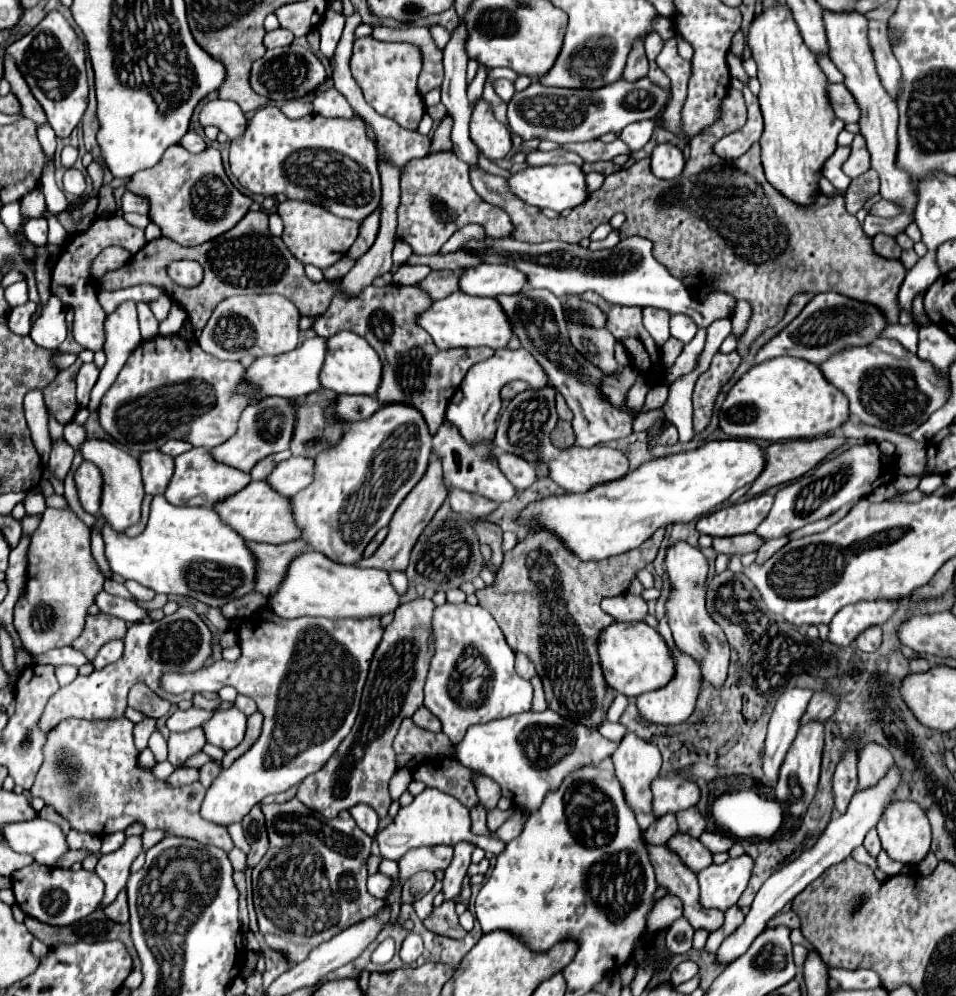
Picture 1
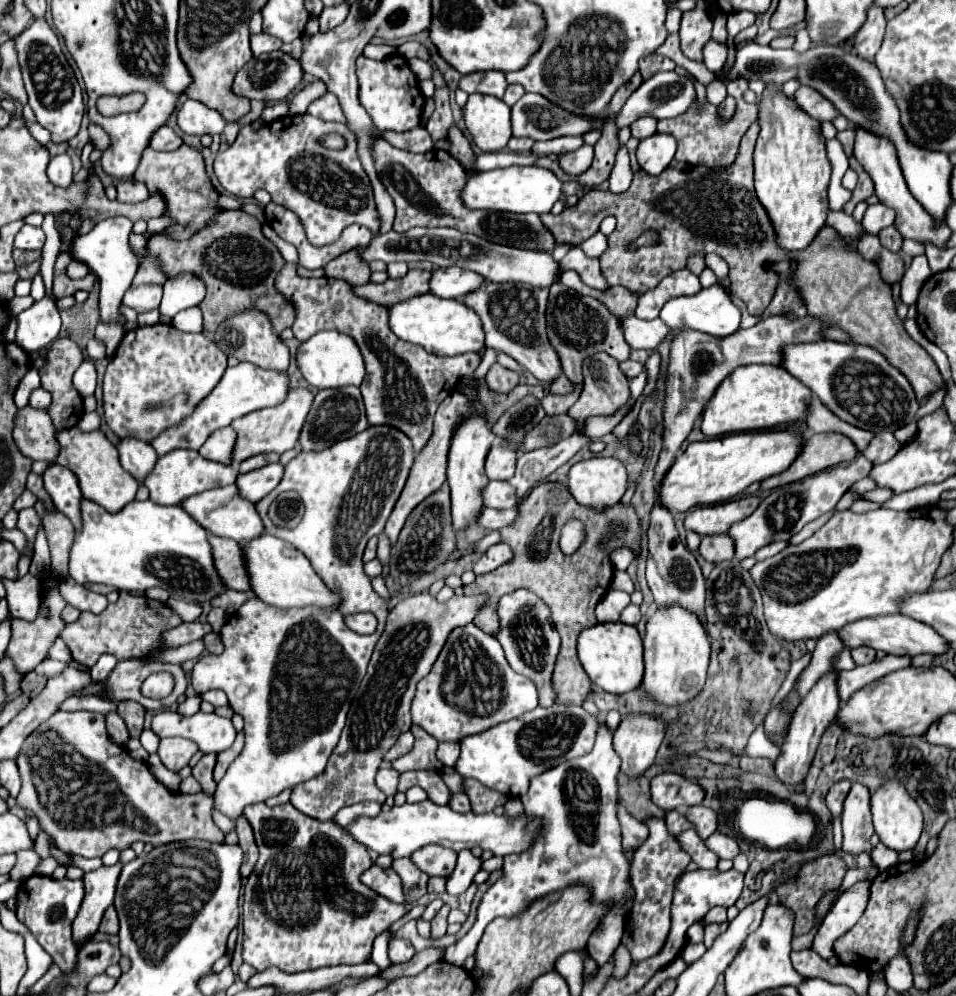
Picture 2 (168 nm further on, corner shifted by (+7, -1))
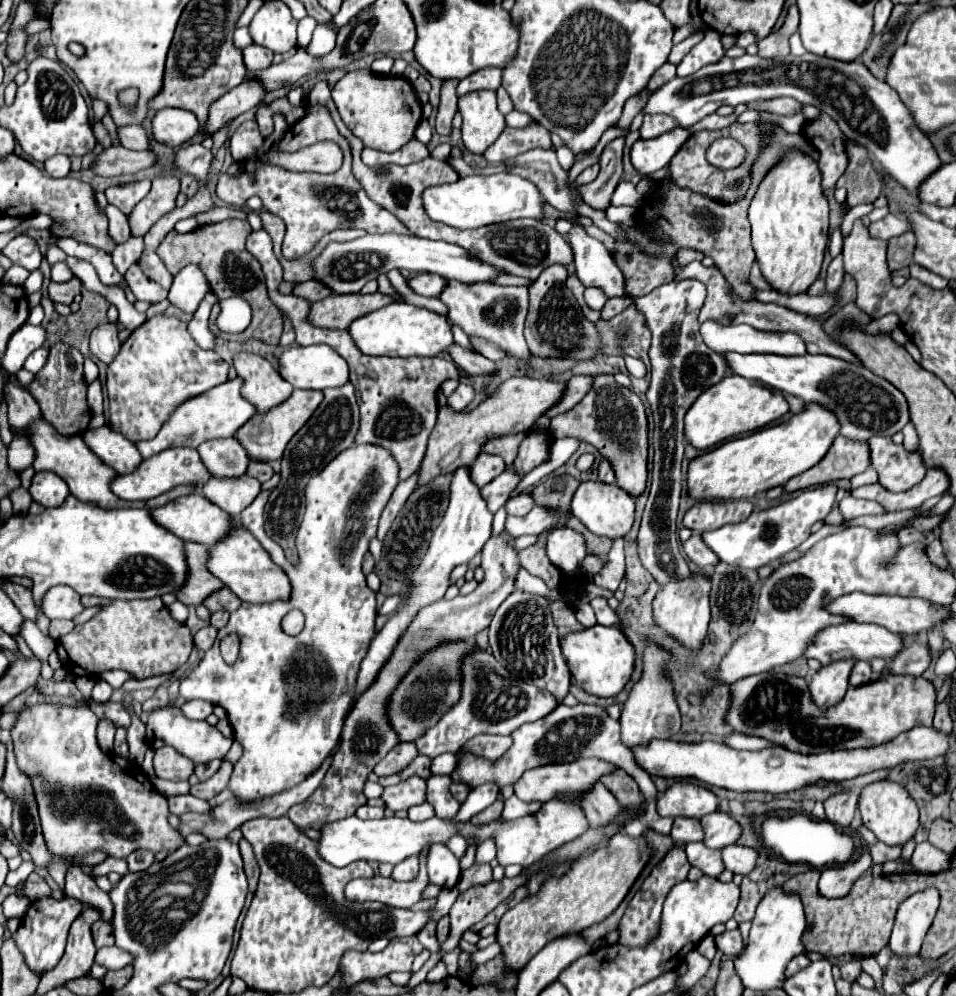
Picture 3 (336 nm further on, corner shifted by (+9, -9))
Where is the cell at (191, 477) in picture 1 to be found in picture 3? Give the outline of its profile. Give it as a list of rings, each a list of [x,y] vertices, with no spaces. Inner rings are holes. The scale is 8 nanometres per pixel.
[[[178,446],[178,448],[168,448],[158,452],[156,456],[150,456],[146,460],[140,462],[140,466],[136,466],[134,472],[128,474],[118,474],[112,484],[110,490],[122,498],[122,500],[150,500],[156,498],[164,492],[168,492],[170,488],[178,486],[178,484],[206,484],[210,480],[210,472],[206,470],[206,466],[202,464],[198,450],[194,448],[186,448],[186,446]]]

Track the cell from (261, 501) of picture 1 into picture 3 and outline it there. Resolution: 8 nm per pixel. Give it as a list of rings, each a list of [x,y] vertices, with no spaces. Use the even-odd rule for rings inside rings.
[[[202,494],[180,496],[176,500],[168,502],[166,506],[150,510],[150,516],[158,526],[166,528],[168,532],[178,536],[180,540],[198,542],[198,544],[204,544],[204,546],[212,546],[212,544],[216,544],[216,540],[222,540],[228,532],[226,528],[232,526],[232,518],[224,510],[216,508],[216,504],[212,504],[210,500],[204,500]]]

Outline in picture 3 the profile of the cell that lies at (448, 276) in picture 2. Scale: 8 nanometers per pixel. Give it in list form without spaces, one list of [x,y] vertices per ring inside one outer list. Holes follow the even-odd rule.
[[[422,272],[414,278],[408,278],[408,286],[420,296],[440,296],[440,292],[444,290],[444,278],[430,272]]]

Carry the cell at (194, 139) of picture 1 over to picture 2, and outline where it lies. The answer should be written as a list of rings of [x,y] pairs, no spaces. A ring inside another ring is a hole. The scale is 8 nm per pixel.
[[[160,128],[154,136],[154,140],[150,140],[150,148],[154,150],[176,150],[184,144],[184,140],[172,130],[172,128]]]

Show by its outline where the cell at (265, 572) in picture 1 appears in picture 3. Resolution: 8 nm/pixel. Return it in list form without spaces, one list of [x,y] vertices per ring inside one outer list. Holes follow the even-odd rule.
[[[196,542],[184,544],[188,574],[186,574],[182,588],[176,590],[176,598],[188,606],[202,604],[206,596],[210,596],[212,592],[216,592],[218,588],[224,586],[216,580],[216,576],[212,576],[206,570],[206,560],[208,560],[206,554],[208,554],[208,548],[202,544],[196,544]]]

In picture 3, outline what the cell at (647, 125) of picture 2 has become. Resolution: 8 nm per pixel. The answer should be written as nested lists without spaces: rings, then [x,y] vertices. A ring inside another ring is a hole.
[[[646,114],[644,122],[640,126],[640,136],[642,138],[656,138],[656,136],[672,132],[676,128],[680,128],[680,124],[668,114],[650,114],[650,116]]]

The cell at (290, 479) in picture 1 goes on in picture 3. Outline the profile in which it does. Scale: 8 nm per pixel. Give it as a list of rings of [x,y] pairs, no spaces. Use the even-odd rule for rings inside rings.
[[[240,476],[232,480],[212,478],[202,486],[204,498],[220,506],[232,518],[238,518],[240,512],[258,496],[258,492],[260,492],[260,482],[252,480],[250,476]]]

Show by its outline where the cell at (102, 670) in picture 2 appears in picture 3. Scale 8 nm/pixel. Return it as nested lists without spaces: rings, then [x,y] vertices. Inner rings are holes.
[[[96,680],[96,686],[92,690],[92,700],[106,704],[106,702],[110,702],[110,696],[112,696],[112,686],[104,680]]]

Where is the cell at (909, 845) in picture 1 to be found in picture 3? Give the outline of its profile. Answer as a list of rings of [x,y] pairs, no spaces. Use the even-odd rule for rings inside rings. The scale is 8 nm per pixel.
[[[880,780],[872,782],[862,788],[860,800],[858,800],[858,810],[862,814],[862,822],[868,830],[876,834],[876,838],[888,846],[896,844],[906,844],[916,828],[918,828],[918,806],[912,800],[912,796],[906,792],[904,786],[890,782],[890,780]]]

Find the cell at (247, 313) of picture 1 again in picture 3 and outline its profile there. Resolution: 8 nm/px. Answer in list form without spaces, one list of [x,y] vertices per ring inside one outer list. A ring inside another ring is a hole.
[[[240,352],[234,356],[234,368],[238,378],[242,378],[242,396],[256,408],[256,414],[270,412],[294,392],[292,384],[262,356]]]

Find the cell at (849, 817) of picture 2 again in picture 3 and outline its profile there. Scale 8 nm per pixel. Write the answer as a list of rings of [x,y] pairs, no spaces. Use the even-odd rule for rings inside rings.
[[[862,842],[860,858],[856,862],[844,864],[844,868],[824,868],[818,890],[826,898],[844,898],[850,894],[854,882],[872,866],[872,858],[868,852],[868,846]]]

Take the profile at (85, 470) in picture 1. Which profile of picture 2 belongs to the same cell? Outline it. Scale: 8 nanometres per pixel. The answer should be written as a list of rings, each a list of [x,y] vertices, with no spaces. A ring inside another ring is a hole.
[[[54,464],[54,466],[48,466],[42,478],[44,478],[44,488],[52,496],[52,502],[56,504],[56,508],[64,516],[68,516],[70,522],[74,524],[74,530],[80,532],[82,530],[82,514],[80,514],[82,492],[80,492],[76,474],[66,466]]]

